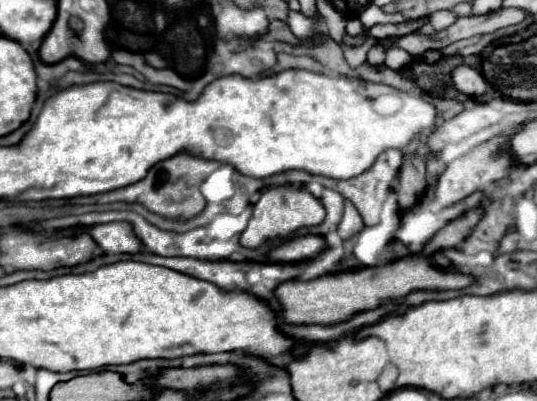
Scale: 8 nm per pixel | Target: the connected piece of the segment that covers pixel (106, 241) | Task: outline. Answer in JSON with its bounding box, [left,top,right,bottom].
[87,221,143,253]

